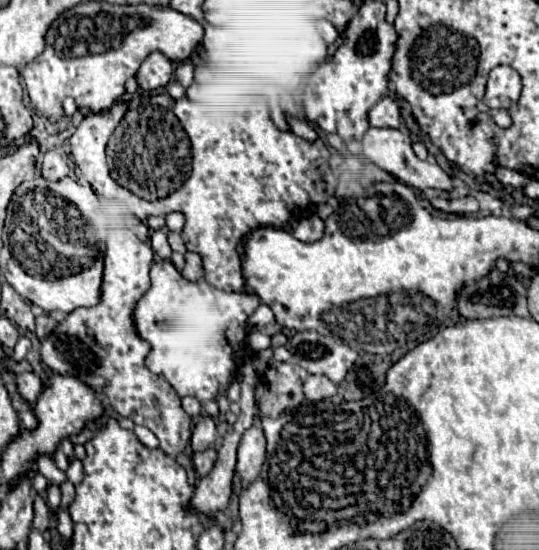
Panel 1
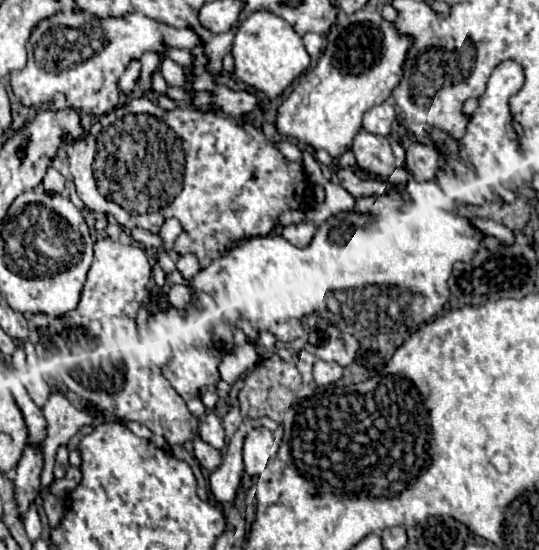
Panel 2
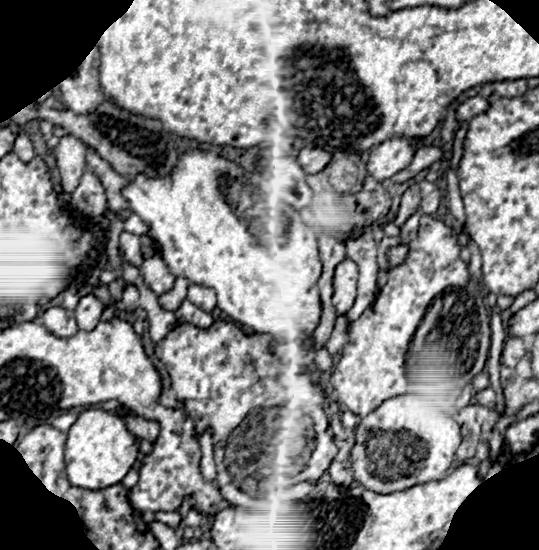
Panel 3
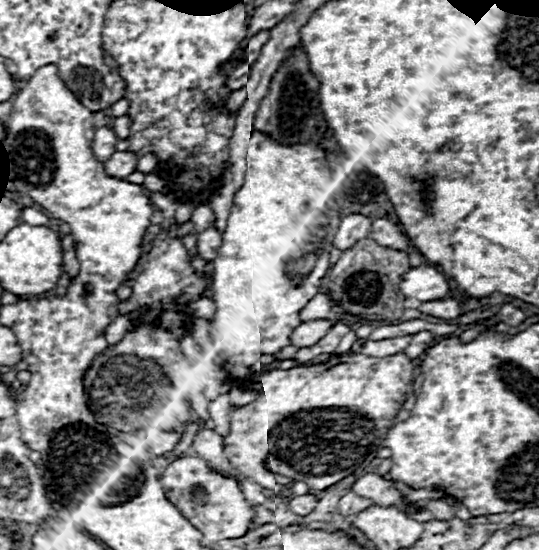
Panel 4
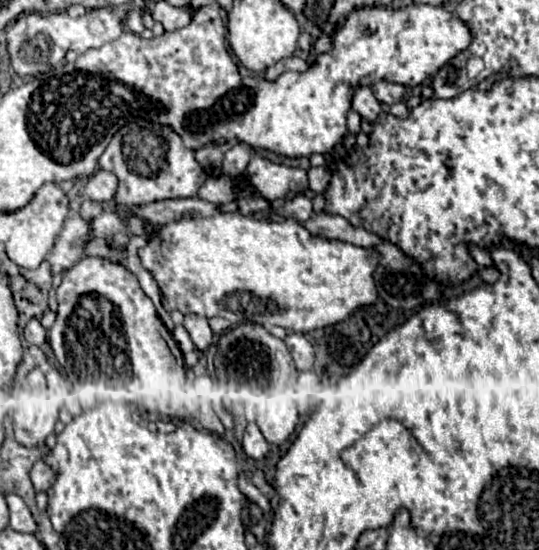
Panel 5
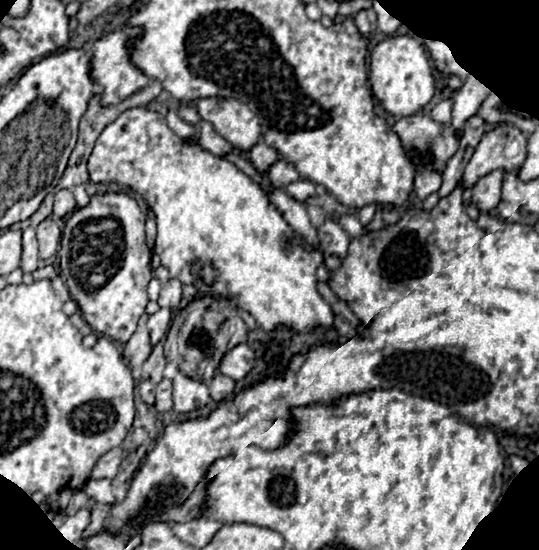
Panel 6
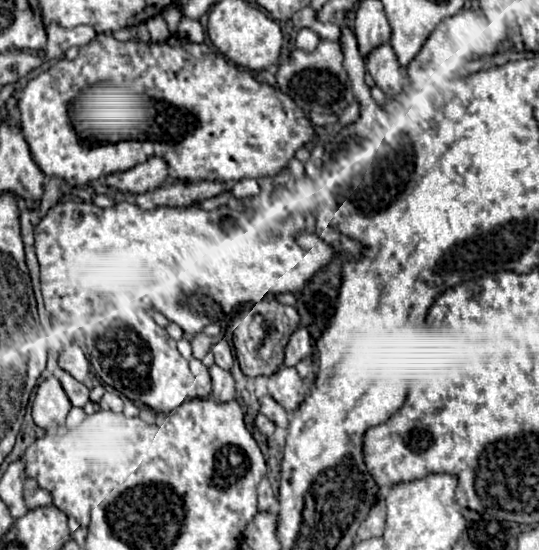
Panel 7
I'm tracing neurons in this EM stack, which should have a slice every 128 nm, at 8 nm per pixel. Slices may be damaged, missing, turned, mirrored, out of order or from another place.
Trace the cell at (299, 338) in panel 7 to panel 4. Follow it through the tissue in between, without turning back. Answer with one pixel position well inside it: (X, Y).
(352, 227)

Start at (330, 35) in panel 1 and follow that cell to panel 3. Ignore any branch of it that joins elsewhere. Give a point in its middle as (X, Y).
(62, 423)

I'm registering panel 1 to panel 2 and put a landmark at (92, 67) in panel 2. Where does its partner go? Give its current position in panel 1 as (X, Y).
(102, 55)

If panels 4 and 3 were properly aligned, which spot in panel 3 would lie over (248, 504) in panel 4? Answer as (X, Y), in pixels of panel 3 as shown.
(432, 425)

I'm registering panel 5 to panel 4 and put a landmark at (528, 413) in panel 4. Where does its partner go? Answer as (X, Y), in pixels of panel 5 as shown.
(154, 545)

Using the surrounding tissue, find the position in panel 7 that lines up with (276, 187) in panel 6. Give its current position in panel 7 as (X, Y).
(215, 200)

